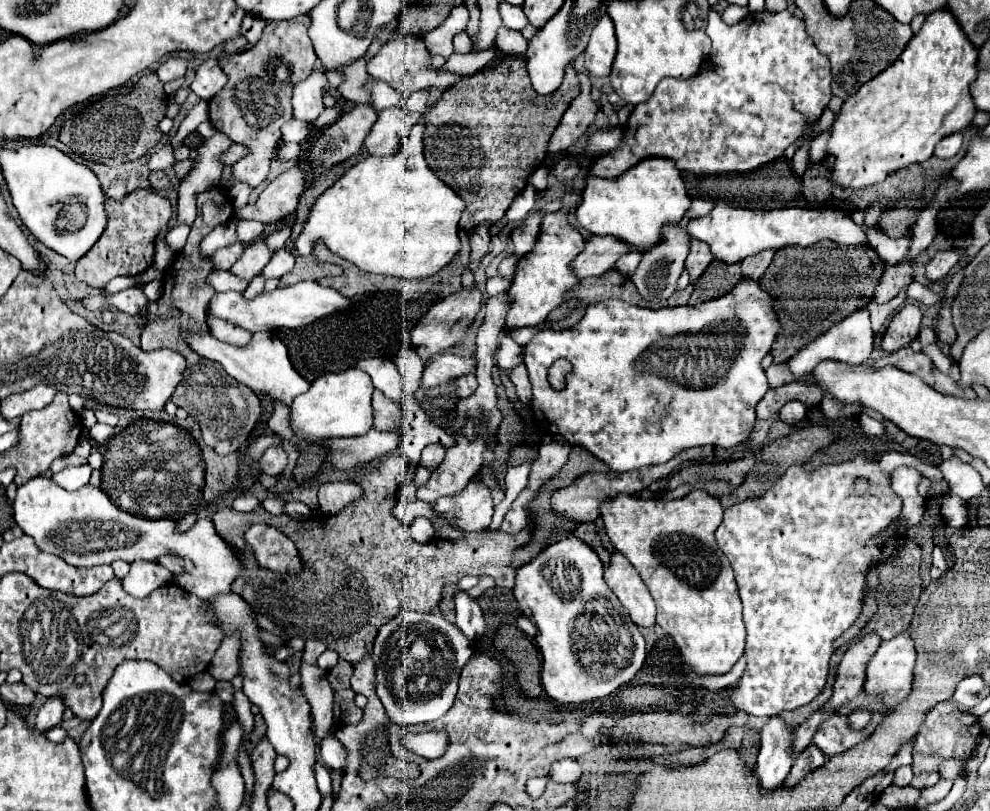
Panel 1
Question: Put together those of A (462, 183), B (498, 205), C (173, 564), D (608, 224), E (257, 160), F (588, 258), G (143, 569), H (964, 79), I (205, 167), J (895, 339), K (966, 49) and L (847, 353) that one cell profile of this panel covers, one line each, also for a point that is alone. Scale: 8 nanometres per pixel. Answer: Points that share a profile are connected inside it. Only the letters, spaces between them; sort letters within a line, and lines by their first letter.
A B
C
D
E
F
G
H K
I
J
L

